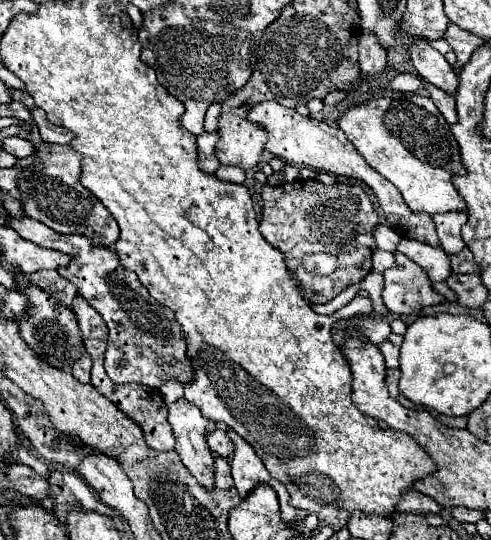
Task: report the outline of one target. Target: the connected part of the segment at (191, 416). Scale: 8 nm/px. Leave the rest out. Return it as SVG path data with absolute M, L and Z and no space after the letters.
M185 398L169 404L169 424L175 436L175 452L179 454L181 462L189 472L197 478L197 482L213 490L215 488L215 456L207 446L205 426L209 424L207 418L201 416L201 410L189 404Z

